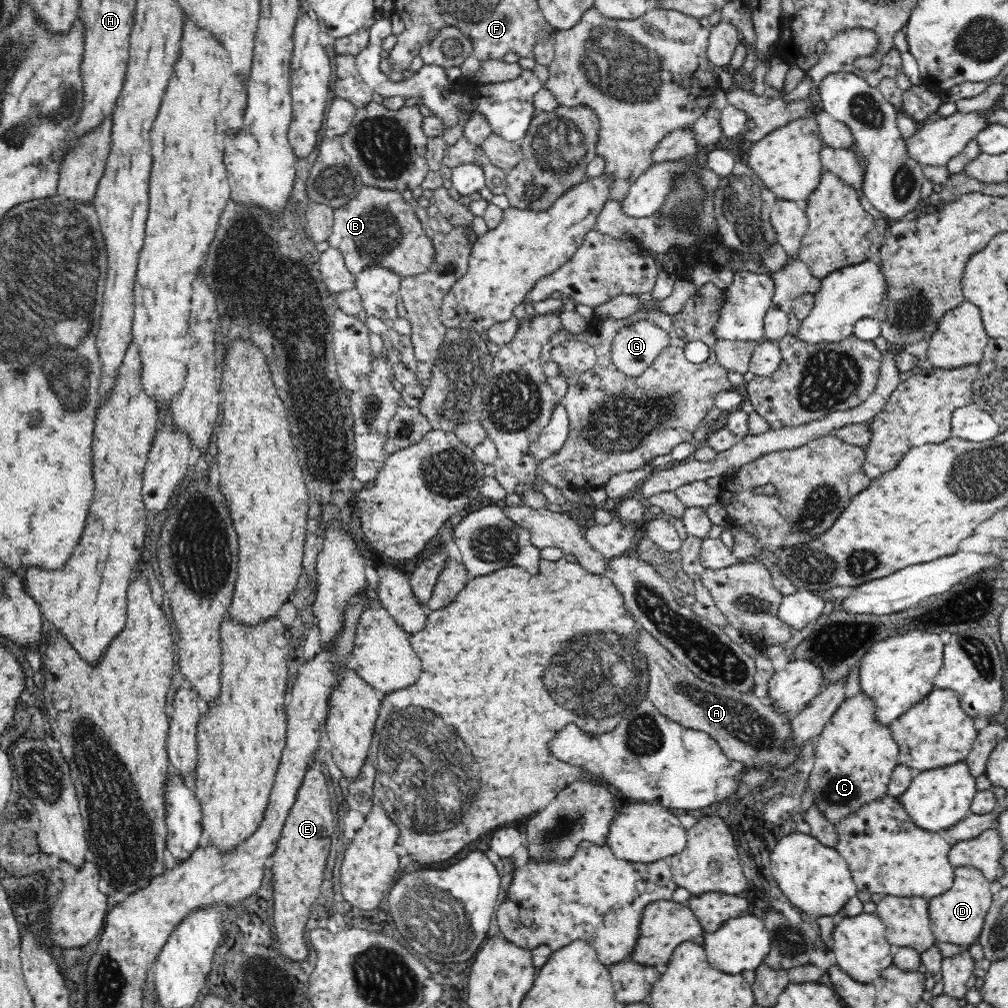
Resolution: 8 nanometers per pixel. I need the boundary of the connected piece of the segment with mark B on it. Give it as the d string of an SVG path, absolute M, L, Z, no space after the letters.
M364 184L348 204L333 209L328 242L342 251L347 268L355 276L374 264L390 268L403 278L422 274L431 266L435 253L434 245L402 192Z

